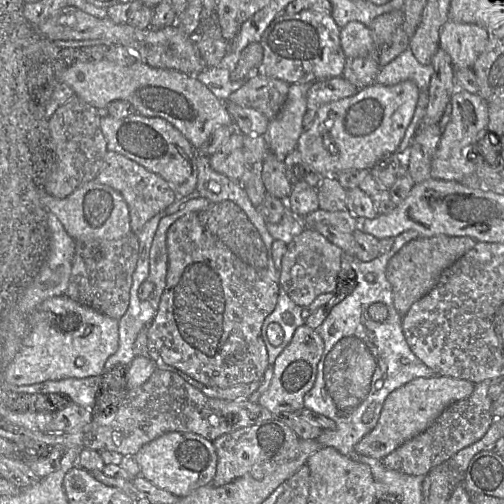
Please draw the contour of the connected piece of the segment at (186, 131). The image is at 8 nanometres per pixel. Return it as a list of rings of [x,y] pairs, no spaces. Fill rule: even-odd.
[[[108,59],[77,62],[60,74],[59,82],[67,84],[75,96],[98,110],[106,108],[113,101],[126,101],[134,113],[162,118],[197,149],[215,129],[233,123],[226,103],[216,97],[196,76],[176,70],[153,68],[141,61],[131,65],[120,65]]]

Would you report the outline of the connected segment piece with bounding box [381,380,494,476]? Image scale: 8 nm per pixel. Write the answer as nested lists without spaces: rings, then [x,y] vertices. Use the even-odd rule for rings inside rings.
[[[491,380],[474,384],[469,397],[448,406],[427,430],[384,457],[382,464],[388,469],[405,474],[425,476],[434,467],[447,463],[458,451],[480,440],[494,420],[493,401],[488,395],[492,384]]]

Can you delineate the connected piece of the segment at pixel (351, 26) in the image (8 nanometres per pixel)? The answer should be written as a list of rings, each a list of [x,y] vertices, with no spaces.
[[[350,21],[340,30],[340,41],[346,58],[365,57],[375,50],[369,26]]]

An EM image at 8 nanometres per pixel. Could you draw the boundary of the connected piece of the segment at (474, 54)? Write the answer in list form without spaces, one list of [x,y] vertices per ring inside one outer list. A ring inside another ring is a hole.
[[[448,19],[440,33],[439,47],[450,56],[454,69],[472,68],[491,40],[492,31],[484,26]]]

